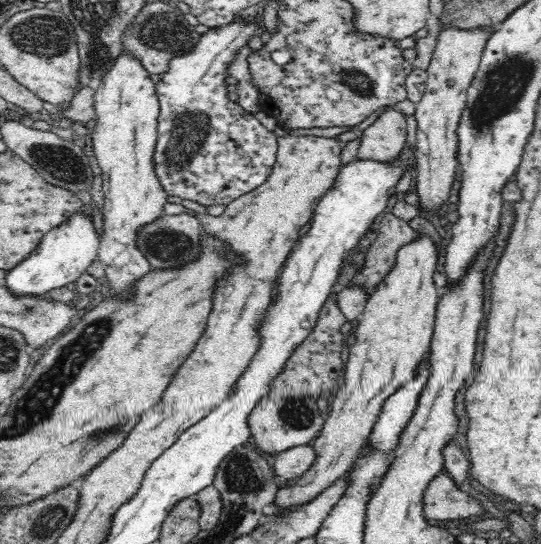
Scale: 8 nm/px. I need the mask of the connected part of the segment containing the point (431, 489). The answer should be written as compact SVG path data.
M438 474L428 482L422 502L424 514L434 520L458 520L480 516L484 510L478 498L463 492L448 474Z

